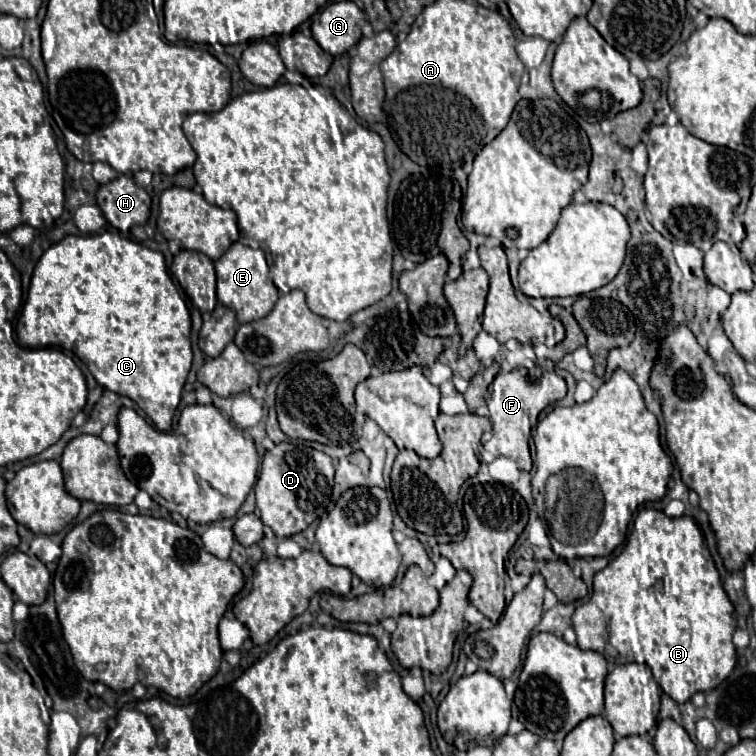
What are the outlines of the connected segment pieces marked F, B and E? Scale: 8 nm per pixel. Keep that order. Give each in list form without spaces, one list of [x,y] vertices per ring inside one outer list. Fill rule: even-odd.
[[[516,368],[512,372],[500,372],[486,392],[486,404],[490,408],[490,422],[492,422],[494,434],[493,439],[483,445],[487,453],[487,457],[483,460],[489,462],[499,456],[508,456],[518,464],[520,470],[530,472],[532,459],[528,450],[528,440],[530,440],[532,426],[536,424],[538,414],[548,404],[564,396],[566,396],[566,382],[556,374],[544,372],[540,368],[534,368],[534,370]]]
[[[654,508],[640,510],[624,550],[594,576],[592,590],[590,600],[572,614],[572,626],[582,650],[602,652],[612,664],[648,664],[658,686],[680,704],[690,700],[696,692],[714,690],[732,672],[736,664],[736,646],[732,644],[736,630],[734,606],[724,592],[720,572],[692,516],[668,518]]]
[[[234,242],[234,246],[228,248],[228,252],[214,264],[214,267],[216,278],[218,278],[217,300],[226,308],[236,312],[236,318],[240,324],[264,318],[274,308],[278,300],[278,288],[270,282],[266,256],[260,248],[254,250],[250,246]]]

